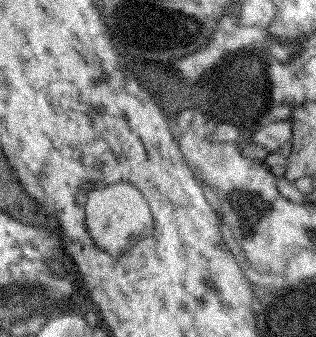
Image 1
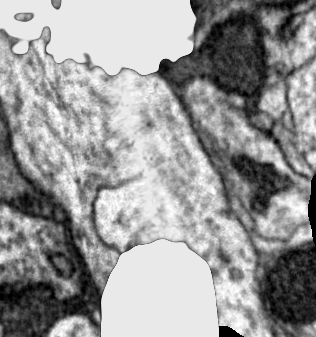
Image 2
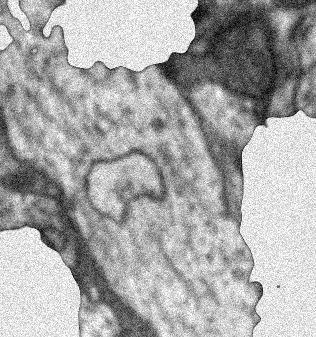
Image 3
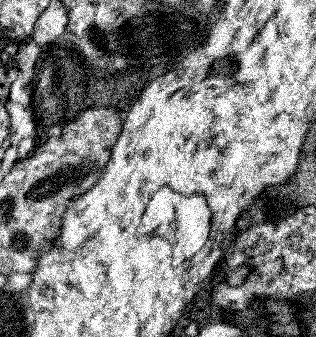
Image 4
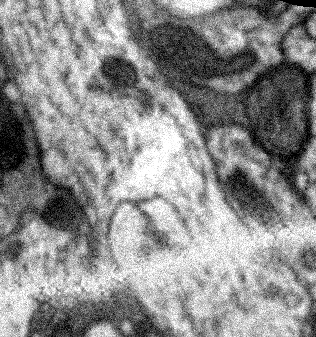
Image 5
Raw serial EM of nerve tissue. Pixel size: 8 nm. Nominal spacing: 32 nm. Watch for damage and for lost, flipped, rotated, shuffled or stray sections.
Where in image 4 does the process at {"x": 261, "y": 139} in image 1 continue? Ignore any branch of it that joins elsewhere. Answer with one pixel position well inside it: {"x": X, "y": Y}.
{"x": 21, "y": 128}

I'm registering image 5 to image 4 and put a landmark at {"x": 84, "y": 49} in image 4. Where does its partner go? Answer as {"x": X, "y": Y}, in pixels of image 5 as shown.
{"x": 253, "y": 74}

